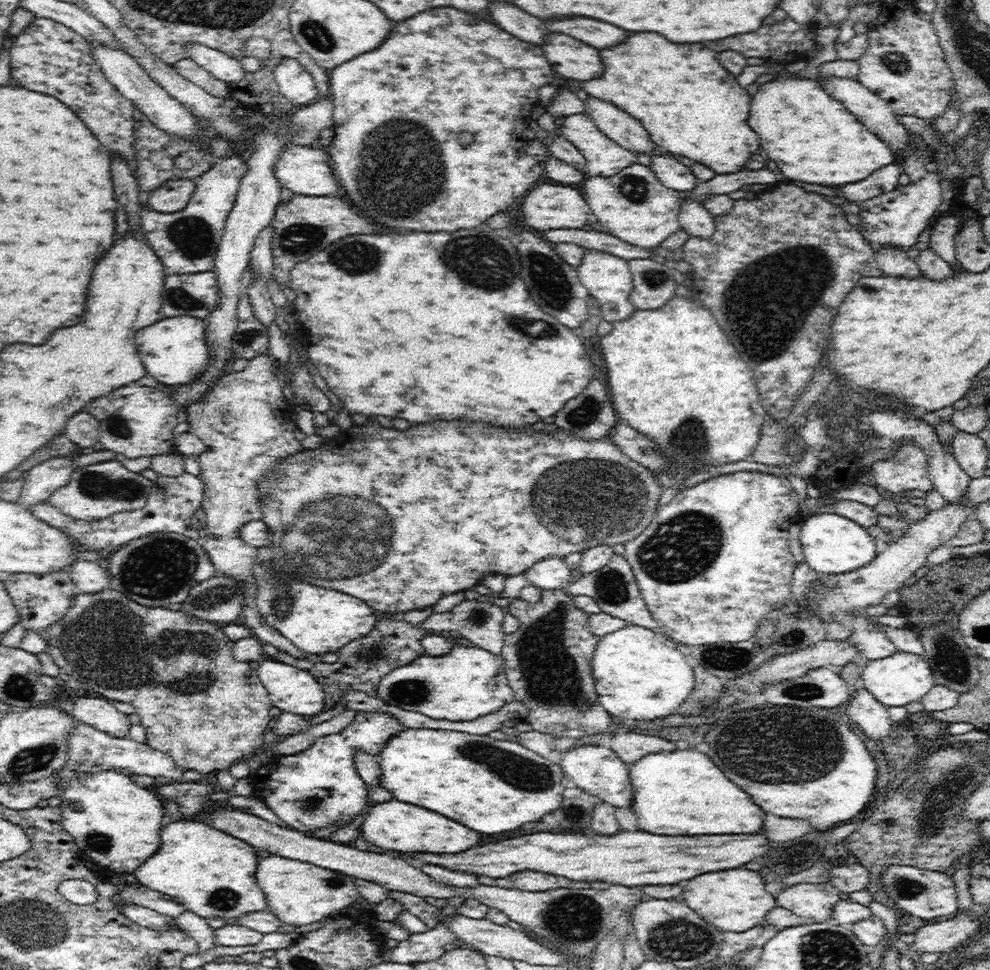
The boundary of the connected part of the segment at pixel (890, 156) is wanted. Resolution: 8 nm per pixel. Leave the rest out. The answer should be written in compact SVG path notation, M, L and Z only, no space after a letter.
M778 78L774 82L766 82L760 86L758 94L752 96L750 120L754 132L758 132L762 140L762 148L768 156L778 164L782 174L800 182L816 182L816 184L850 184L864 180L874 170L888 166L897 161L890 145L876 138L862 122L858 122L840 102L830 98L818 84L818 80L808 78Z

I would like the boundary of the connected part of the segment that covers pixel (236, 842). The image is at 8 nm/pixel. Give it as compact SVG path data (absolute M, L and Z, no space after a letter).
M182 818L162 827L159 849L134 871L134 876L140 884L159 893L170 895L176 903L184 907L184 910L195 912L206 920L220 918L232 924L242 915L262 910L267 905L265 894L258 886L256 878L258 856L256 856L256 850L248 846L250 844L244 840L218 830L210 824L196 821L195 818Z

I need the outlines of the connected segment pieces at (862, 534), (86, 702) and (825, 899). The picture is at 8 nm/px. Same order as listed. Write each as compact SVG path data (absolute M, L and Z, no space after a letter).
M834 512L810 515L799 521L799 541L807 565L818 573L844 574L866 566L878 554L873 536L856 522Z
M88 696L76 698L70 706L70 715L76 721L88 724L112 737L129 737L131 724L128 715L118 711L112 701L103 697Z
M800 883L787 887L775 898L776 904L791 910L808 922L824 922L832 914L832 908L840 900L840 891L832 883Z

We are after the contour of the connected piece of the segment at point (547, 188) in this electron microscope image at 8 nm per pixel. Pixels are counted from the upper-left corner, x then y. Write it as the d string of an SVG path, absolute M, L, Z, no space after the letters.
M556 182L534 185L523 196L522 218L530 228L537 228L538 230L581 229L586 224L596 222L594 213L582 195L582 189L572 185L562 185Z

